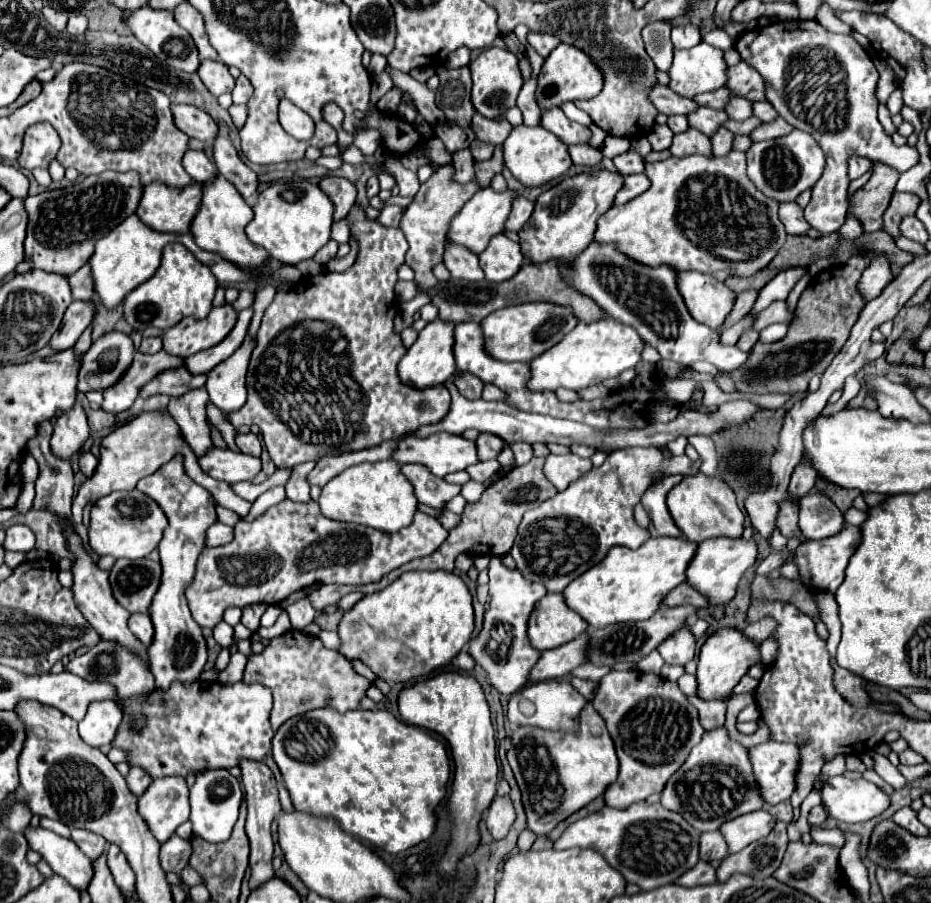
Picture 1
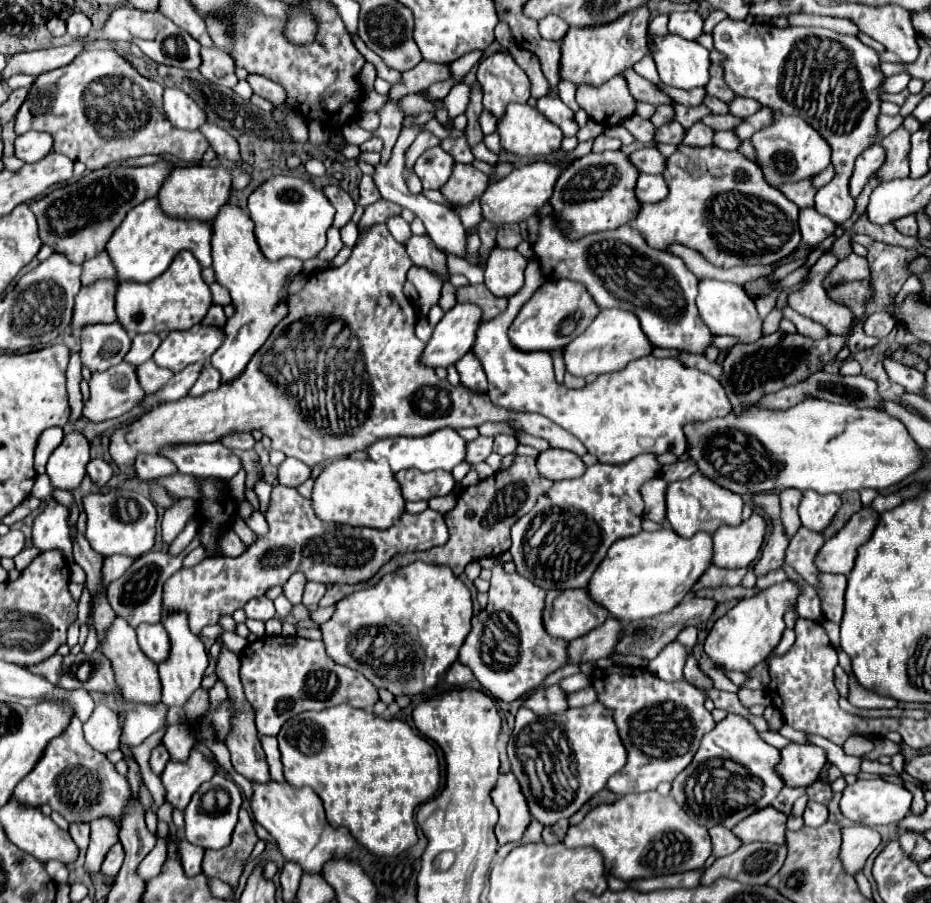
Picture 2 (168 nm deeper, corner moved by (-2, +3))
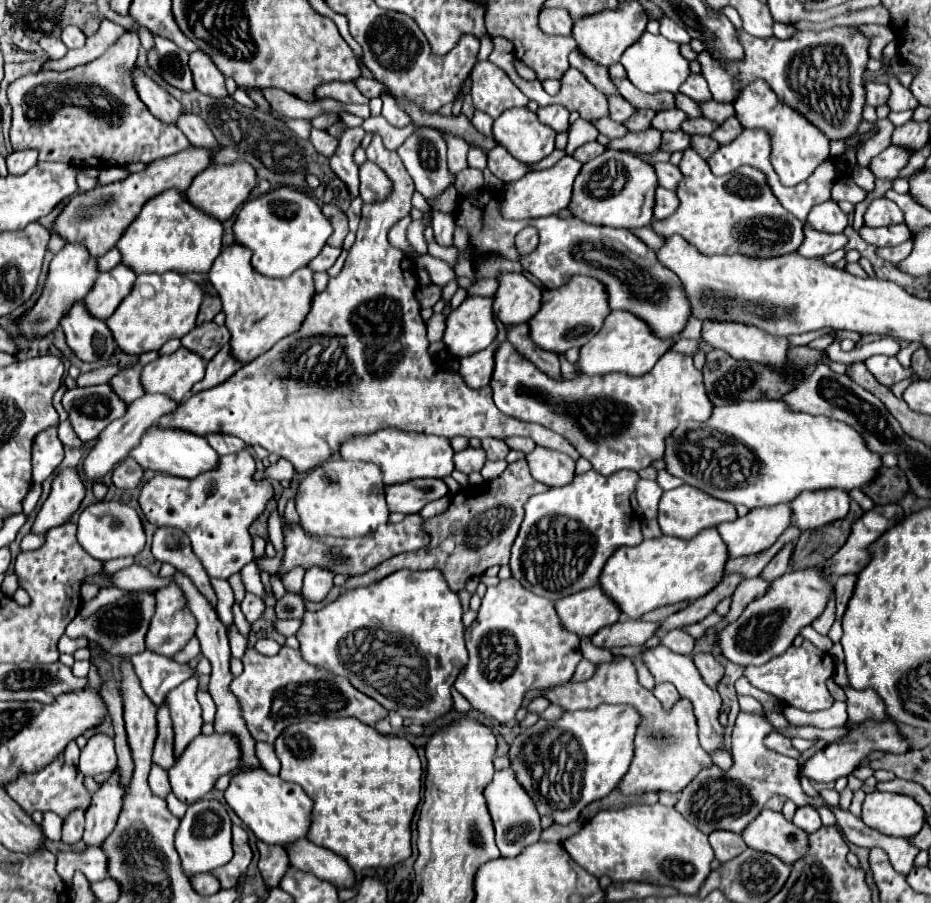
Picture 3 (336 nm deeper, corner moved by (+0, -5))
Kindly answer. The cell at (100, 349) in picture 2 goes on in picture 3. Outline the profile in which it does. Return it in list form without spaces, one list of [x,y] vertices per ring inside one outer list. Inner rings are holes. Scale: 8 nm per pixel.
[[[83,302],[73,306],[73,312],[61,322],[67,346],[83,362],[109,360],[115,354],[115,340],[105,322],[89,316]]]

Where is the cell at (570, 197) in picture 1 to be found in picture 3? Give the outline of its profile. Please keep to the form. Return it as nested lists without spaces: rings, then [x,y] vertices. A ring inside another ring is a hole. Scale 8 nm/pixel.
[[[607,148],[605,154],[581,166],[573,184],[569,210],[575,218],[593,226],[627,228],[627,230],[649,226],[653,220],[655,188],[657,188],[657,176],[651,164],[643,162],[635,154]]]

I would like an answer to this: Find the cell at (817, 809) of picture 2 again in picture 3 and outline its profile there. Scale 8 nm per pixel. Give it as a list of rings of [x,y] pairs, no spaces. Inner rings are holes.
[[[811,806],[797,808],[793,824],[799,826],[801,830],[805,830],[805,832],[817,832],[823,826],[821,818],[819,818],[819,812],[815,808],[811,808]]]

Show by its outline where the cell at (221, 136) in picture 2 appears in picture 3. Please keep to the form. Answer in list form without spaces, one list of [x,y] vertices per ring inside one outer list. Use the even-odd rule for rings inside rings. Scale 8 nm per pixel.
[[[185,112],[179,122],[177,122],[179,130],[189,138],[189,142],[195,148],[207,148],[207,150],[217,150],[219,144],[213,136],[213,132],[209,130],[209,126],[205,124],[205,120],[201,120],[199,116],[193,116],[189,112]]]

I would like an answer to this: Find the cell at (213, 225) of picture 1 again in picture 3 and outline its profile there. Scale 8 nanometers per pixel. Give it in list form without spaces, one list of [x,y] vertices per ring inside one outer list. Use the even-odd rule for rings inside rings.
[[[233,242],[221,250],[207,276],[223,302],[223,312],[227,316],[225,326],[231,332],[231,356],[241,366],[265,354],[277,340],[289,336],[289,332],[295,332],[301,326],[301,320],[307,316],[311,298],[315,294],[311,268],[299,268],[293,272],[293,276],[279,280],[267,278],[251,266],[251,252],[239,242]]]

